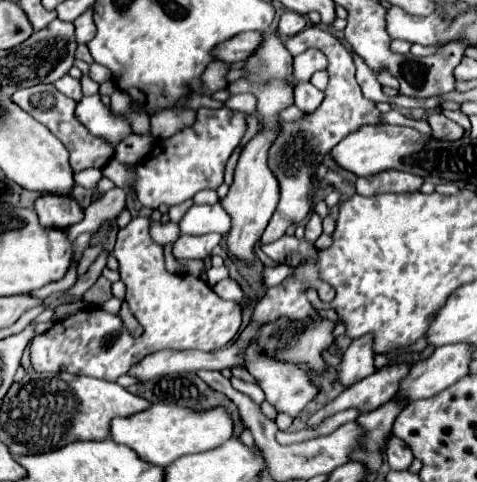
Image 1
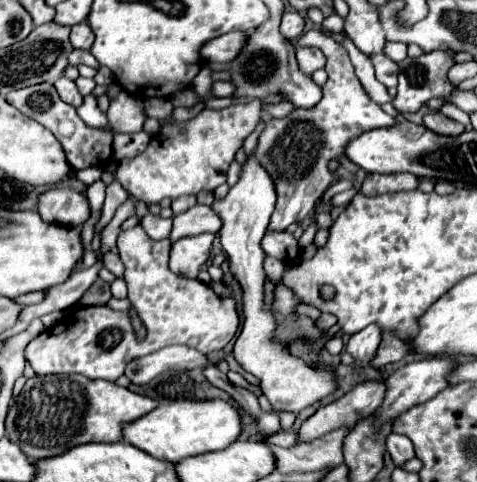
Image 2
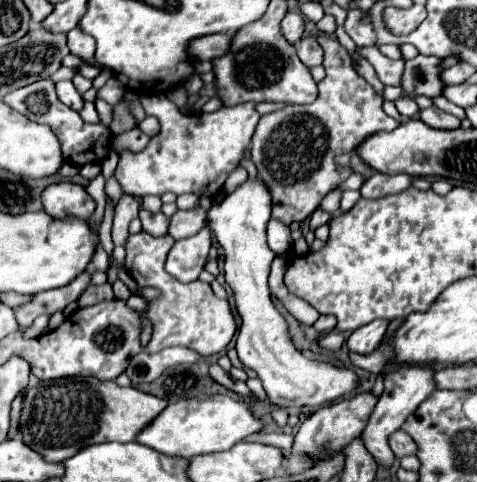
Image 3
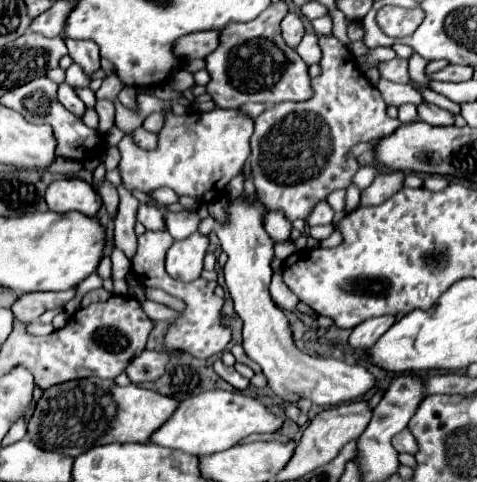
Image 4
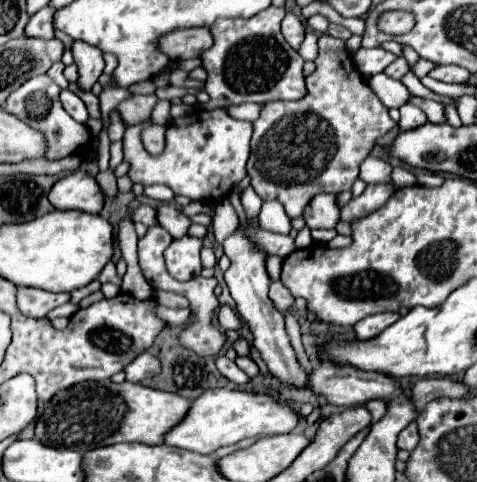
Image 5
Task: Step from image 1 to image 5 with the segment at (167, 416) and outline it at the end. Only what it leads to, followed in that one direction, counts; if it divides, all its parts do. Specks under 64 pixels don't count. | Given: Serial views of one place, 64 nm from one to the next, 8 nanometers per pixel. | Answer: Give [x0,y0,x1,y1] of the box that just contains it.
[164,388,302,454]

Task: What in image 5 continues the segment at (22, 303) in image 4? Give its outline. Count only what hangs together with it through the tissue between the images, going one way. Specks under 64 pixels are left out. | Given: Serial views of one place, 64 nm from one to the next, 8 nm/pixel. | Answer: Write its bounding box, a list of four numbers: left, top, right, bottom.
[18,288,68,318]

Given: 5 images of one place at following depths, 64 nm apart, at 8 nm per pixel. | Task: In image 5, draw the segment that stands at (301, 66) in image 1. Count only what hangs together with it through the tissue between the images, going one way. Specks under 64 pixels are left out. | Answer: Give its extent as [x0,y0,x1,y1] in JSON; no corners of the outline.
[298,32,318,60]

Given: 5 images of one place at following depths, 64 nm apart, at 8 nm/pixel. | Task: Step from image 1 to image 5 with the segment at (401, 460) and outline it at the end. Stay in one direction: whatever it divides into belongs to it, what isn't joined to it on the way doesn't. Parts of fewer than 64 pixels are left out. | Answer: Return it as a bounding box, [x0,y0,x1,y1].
[398,422,420,452]

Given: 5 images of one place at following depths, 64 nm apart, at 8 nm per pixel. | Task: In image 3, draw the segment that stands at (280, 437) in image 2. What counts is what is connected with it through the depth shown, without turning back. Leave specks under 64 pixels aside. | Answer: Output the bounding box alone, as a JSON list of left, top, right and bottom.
[246,432,292,452]

